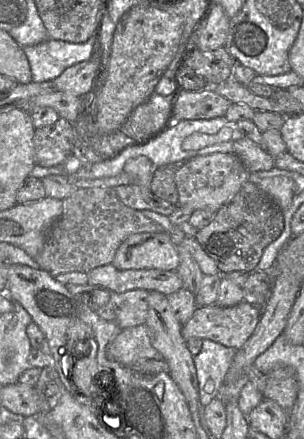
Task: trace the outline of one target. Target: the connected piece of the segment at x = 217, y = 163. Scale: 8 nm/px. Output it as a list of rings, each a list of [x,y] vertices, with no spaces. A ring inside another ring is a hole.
[[[213,153],[197,156],[178,165],[175,183],[179,201],[176,206],[216,213],[249,180],[250,171],[234,154]]]

